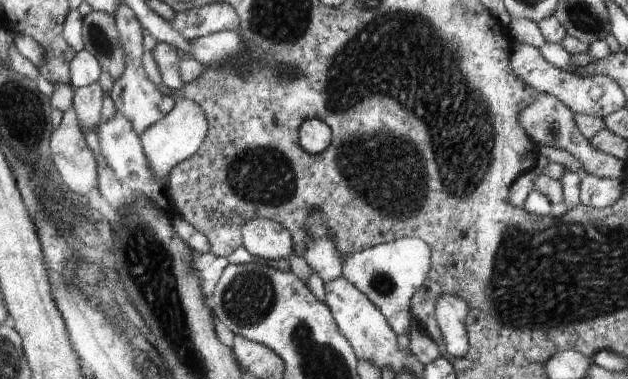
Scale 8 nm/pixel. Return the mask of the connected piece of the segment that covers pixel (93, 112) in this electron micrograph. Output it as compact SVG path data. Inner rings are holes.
M99 82L74 89L72 101L80 128L87 130L87 128L95 128L99 125L101 108L103 108L103 94Z

